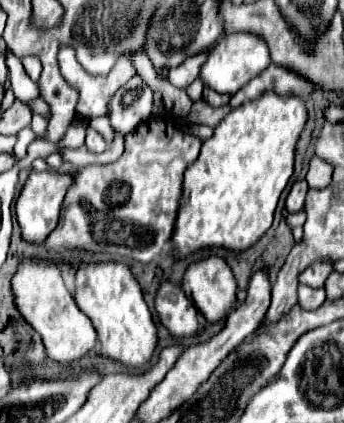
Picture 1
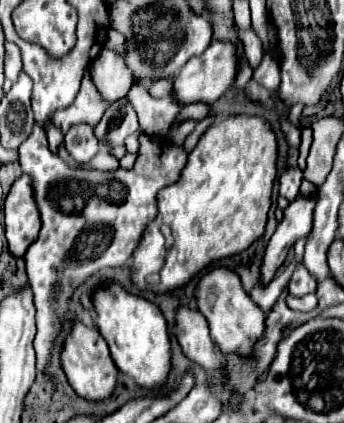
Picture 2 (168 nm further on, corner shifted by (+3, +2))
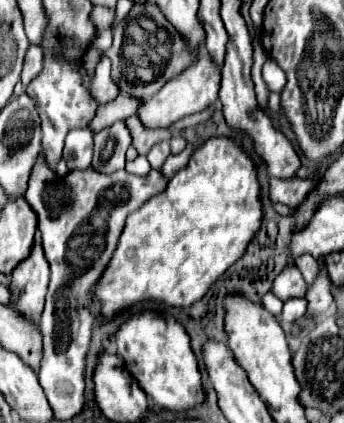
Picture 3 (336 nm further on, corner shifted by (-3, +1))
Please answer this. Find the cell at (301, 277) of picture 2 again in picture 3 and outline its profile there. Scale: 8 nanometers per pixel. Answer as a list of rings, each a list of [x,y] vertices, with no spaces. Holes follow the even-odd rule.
[[[288,266],[284,268],[278,278],[274,280],[272,292],[280,298],[280,300],[288,300],[288,298],[304,298],[308,292],[308,284],[302,278],[300,270],[296,266]]]

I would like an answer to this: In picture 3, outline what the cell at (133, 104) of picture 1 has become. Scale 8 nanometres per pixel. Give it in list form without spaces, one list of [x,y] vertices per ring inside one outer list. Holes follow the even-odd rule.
[[[124,120],[100,130],[94,136],[94,160],[92,166],[100,172],[116,172],[124,168],[126,150],[132,144],[130,130]]]

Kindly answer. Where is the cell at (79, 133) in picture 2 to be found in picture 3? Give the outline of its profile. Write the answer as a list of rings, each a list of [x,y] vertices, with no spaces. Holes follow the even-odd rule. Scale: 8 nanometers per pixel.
[[[90,128],[68,132],[64,146],[64,160],[70,170],[84,170],[92,164],[92,144],[94,132]]]

